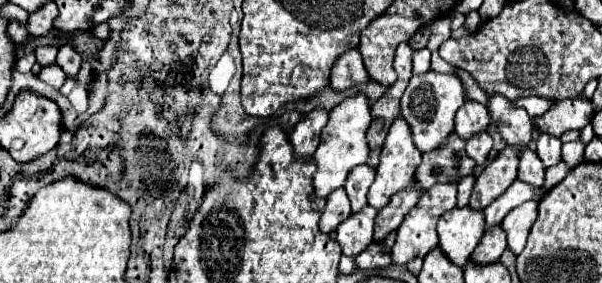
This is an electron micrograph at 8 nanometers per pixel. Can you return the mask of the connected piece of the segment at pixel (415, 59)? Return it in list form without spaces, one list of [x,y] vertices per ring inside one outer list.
[[[416,50],[412,54],[412,74],[424,74],[430,70],[430,50]]]

